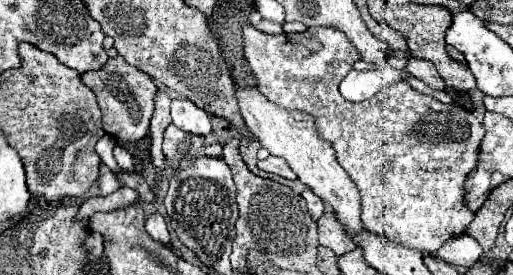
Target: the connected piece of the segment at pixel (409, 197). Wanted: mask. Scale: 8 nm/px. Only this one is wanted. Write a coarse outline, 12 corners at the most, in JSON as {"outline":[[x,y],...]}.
{"outline":[[335,28],[243,46],[313,116],[367,230],[435,252],[475,214],[483,124],[409,84],[355,104]]}

